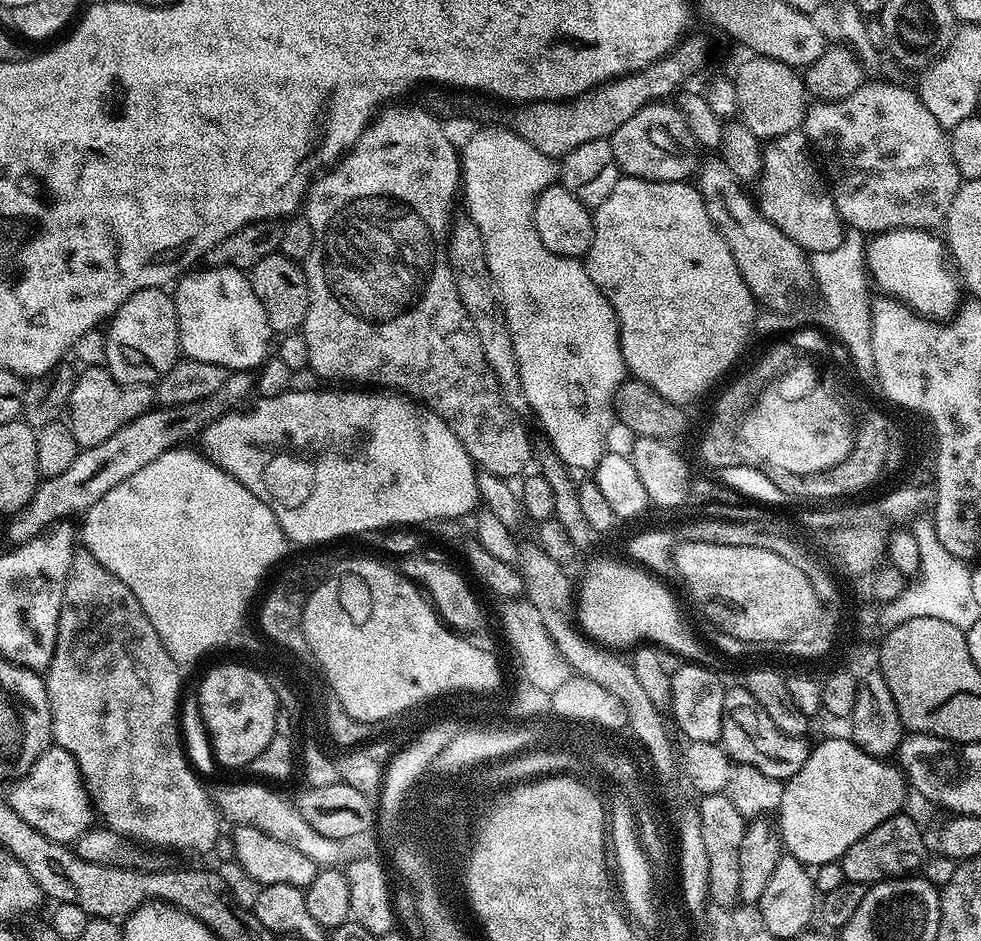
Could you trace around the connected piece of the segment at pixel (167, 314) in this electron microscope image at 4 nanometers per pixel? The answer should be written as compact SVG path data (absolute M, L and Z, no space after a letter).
M146 286L137 292L129 292L126 302L122 302L122 306L106 324L106 367L108 373L123 384L155 385L176 365L176 361L181 359L181 356L176 302L173 293L160 286Z

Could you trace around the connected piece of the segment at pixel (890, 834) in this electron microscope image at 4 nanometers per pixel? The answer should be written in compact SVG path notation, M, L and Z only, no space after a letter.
M897 814L886 818L886 822L874 826L870 834L858 838L858 842L854 842L850 850L846 850L846 854L838 861L844 871L845 881L871 886L881 880L903 878L915 873L923 865L926 859L924 840L915 822L904 815Z

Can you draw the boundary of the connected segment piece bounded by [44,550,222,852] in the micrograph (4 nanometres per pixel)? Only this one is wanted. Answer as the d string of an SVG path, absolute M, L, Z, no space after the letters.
M87 550L77 551L72 558L70 574L66 578L66 590L62 594L62 606L56 631L56 645L44 676L55 747L66 750L72 755L95 815L97 817L100 815L104 819L101 820L103 827L108 828L116 836L120 838L129 836L132 840L141 840L142 843L153 844L156 848L173 848L176 852L208 852L215 846L216 839L220 836L222 817L213 793L204 789L203 782L196 777L195 770L188 765L188 756L184 753L183 742L180 741L180 720L176 717L176 711L180 708L180 672L182 672L181 665L177 664L174 658L170 658L166 646L162 646L162 638L158 638L158 630L150 626L150 618L146 618L138 598L130 594L130 586L126 586L126 582L110 574L106 566L102 566L102 562L98 562Z

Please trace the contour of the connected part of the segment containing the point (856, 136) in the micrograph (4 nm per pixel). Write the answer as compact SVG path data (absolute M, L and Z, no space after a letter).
M865 84L850 94L850 98L813 105L807 109L802 131L827 165L827 179L833 184L830 188L832 200L849 227L860 229L865 234L879 234L895 228L934 230L943 225L962 181L951 153L949 131L941 126L917 93L915 95L896 84Z

